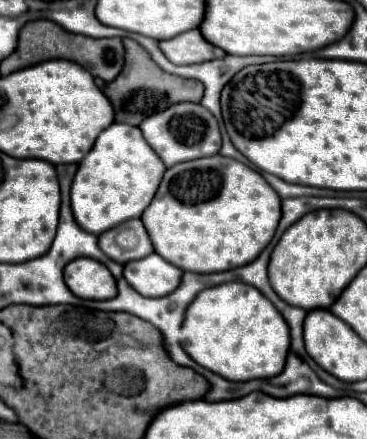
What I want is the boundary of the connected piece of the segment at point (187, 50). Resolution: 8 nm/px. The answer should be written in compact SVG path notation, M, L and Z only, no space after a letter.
M190 30L190 32L178 34L176 38L162 40L160 48L174 64L196 64L196 62L206 62L206 60L216 60L226 56L226 52L210 44L200 34L200 30Z

